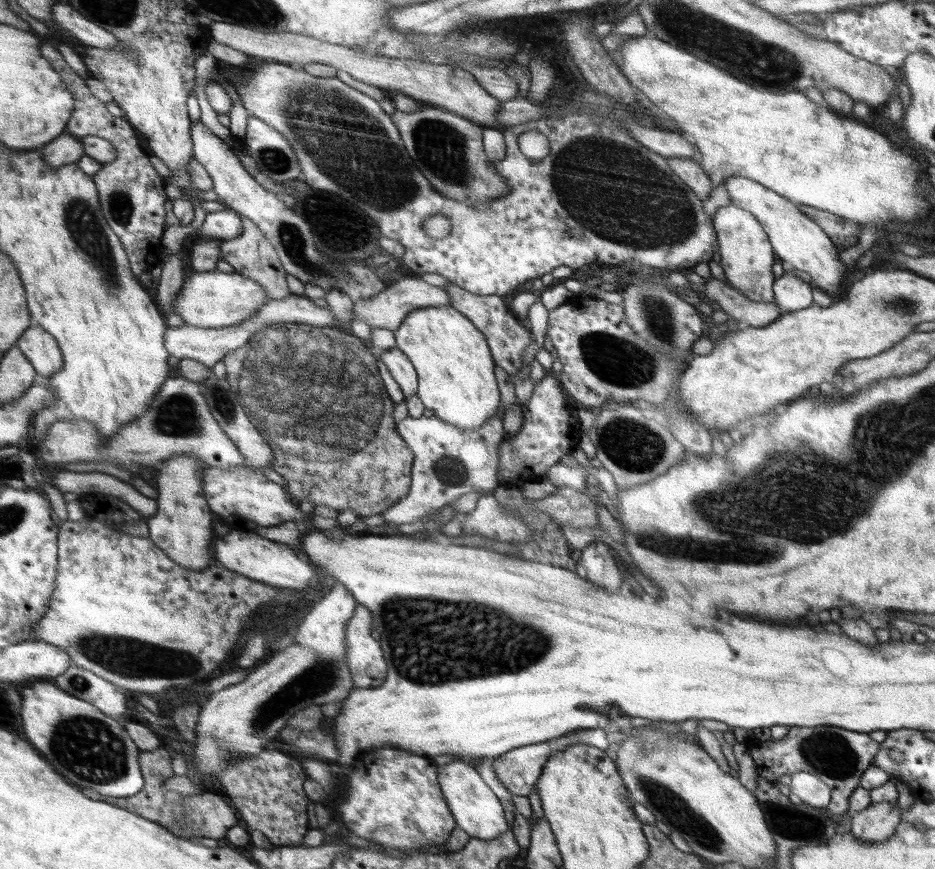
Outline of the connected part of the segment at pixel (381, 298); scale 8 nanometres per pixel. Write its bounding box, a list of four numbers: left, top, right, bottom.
[353,277,450,332]

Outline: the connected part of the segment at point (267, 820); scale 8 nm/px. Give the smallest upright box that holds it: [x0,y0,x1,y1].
[217,747,308,846]

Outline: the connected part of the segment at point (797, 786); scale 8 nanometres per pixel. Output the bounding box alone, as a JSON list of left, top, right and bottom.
[789,772,831,808]

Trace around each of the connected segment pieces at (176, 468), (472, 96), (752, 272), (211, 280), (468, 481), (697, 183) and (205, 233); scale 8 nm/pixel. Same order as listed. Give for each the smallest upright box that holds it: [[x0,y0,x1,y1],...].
[[147,453,215,570],[207,22,501,128],[712,202,776,303],[173,272,267,328],[379,417,506,524],[666,157,714,201],[194,210,244,240]]

